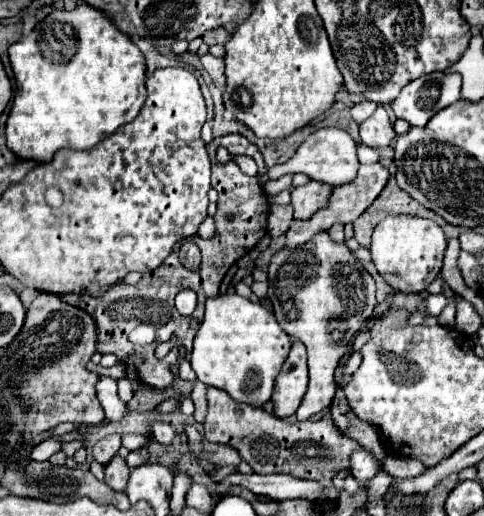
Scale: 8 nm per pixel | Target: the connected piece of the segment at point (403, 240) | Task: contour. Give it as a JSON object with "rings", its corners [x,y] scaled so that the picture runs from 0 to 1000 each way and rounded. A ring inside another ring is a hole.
{"rings":[[[802,419],[793,422],[769,453],[769,508],[785,535],[810,554],[810,562],[831,570],[868,570],[913,523],[913,504],[921,488],[921,457],[913,442],[880,422],[860,419]]]}

